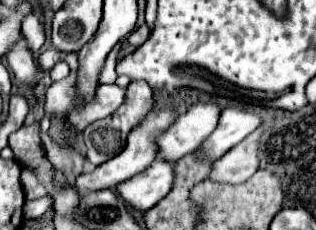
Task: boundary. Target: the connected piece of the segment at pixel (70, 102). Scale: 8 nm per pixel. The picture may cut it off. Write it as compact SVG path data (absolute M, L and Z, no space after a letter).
M67 54L65 56L65 62L69 64L71 72L67 78L59 80L59 82L53 82L49 88L47 88L47 94L45 94L45 114L51 118L53 114L61 114L61 116L67 116L75 104L81 100L79 92L77 92L77 72L79 72L79 60L77 60L77 54Z

